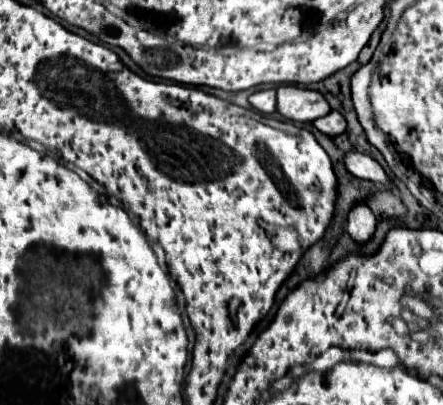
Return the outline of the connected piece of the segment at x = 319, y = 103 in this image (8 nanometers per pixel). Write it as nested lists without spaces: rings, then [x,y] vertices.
[[[279,86],[277,88],[277,112],[293,122],[313,122],[331,112],[327,100],[307,88]]]

